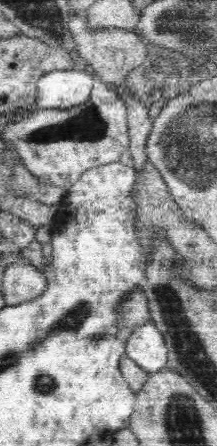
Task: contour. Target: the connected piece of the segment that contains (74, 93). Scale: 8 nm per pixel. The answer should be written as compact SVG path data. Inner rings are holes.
M53 70L43 74L37 83L37 97L32 109L20 112L28 115L32 110L60 108L67 109L88 100L95 80L82 70Z

